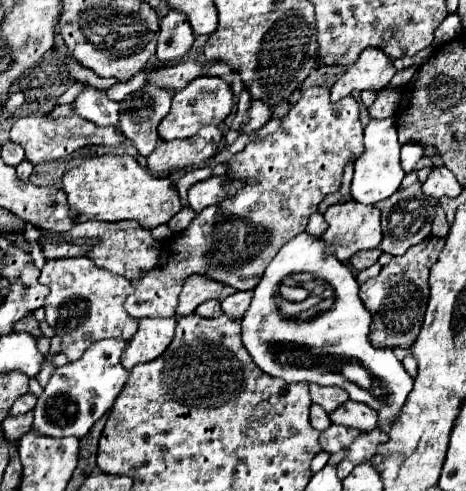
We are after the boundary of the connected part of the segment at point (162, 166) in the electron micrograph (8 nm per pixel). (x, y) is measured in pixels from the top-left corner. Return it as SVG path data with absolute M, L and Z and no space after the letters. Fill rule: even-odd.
M217 126L203 128L199 134L185 140L159 142L147 158L147 168L151 172L171 172L187 166L203 166L215 156L219 142L221 132Z

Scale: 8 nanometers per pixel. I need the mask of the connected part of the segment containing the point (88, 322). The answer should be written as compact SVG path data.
M87 256L45 262L39 282L51 290L43 306L45 320L61 338L61 352L69 362L79 360L83 352L97 340L129 340L133 332L137 332L137 320L123 310L123 302L131 292L131 282L123 276L107 272L105 268L99 268Z

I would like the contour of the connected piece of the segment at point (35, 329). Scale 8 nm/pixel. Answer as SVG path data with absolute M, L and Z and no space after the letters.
M27 314L23 320L19 320L17 324L15 324L15 330L19 332L29 332L31 336L35 336L35 338L39 338L41 336L41 330L39 330L39 322L35 320L35 316L33 314Z

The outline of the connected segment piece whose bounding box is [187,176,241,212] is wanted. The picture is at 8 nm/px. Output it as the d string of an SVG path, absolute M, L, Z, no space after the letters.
M211 176L203 182L197 182L193 184L189 190L187 190L187 198L189 198L189 206L195 210L195 212L201 212L205 206L211 206L215 202L219 202L221 198L225 196L231 196L241 184L235 184L229 188L229 192L223 188L223 180L225 178L217 178L217 176Z

